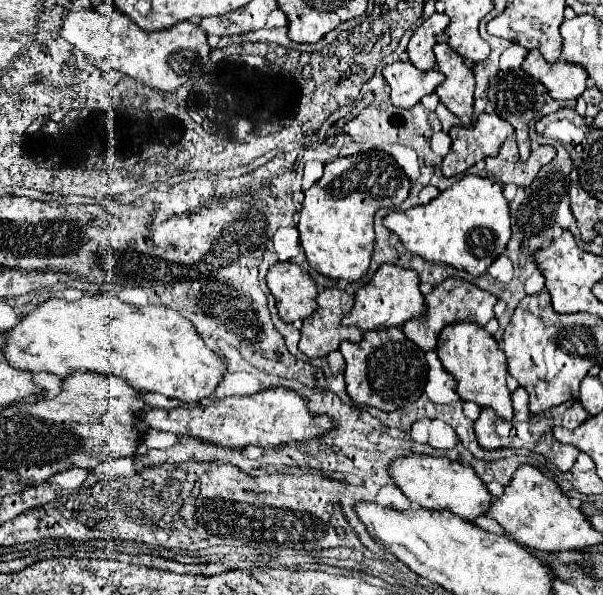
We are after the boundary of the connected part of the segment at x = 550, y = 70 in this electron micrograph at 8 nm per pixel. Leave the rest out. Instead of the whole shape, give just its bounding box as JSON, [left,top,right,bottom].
[521,50,587,100]

